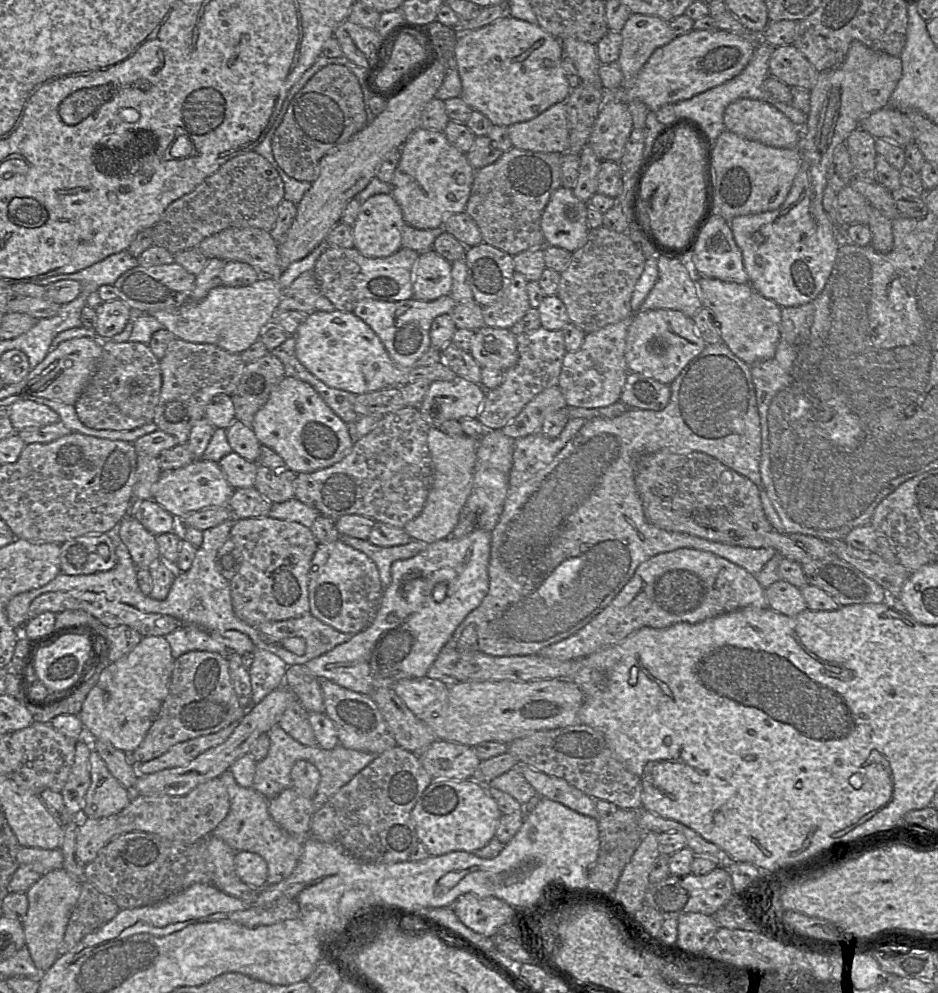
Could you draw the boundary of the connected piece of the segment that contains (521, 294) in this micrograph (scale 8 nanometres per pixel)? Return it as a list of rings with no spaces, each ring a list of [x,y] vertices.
[[[517,271],[504,294],[494,303],[483,307],[484,325],[510,329],[531,307],[527,294],[527,279]]]

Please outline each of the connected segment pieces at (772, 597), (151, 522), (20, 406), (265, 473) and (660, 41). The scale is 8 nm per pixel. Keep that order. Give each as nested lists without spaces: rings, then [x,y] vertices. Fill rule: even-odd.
[[[778,580],[767,589],[767,608],[785,616],[795,616],[807,609],[800,589],[785,580]]]
[[[153,499],[135,502],[131,505],[130,515],[134,516],[155,536],[177,529],[177,519]]]
[[[21,399],[8,407],[9,418],[15,431],[57,423],[60,417],[50,407],[29,399]]]
[[[257,465],[254,487],[271,503],[285,502],[295,497],[294,481],[297,474],[289,469],[273,470]]]
[[[635,13],[630,15],[620,33],[622,45],[617,64],[623,74],[623,86],[632,86],[652,53],[675,37],[667,21]]]

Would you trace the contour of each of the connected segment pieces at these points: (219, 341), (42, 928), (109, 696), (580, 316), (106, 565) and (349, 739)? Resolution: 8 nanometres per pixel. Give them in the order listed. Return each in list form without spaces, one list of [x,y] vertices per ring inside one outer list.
[[[261,276],[249,286],[219,285],[200,301],[189,300],[177,309],[155,311],[151,316],[176,338],[213,344],[230,353],[241,354],[260,339],[260,334],[276,314],[283,291],[277,279]]]
[[[64,868],[44,874],[26,892],[28,911],[23,920],[26,946],[35,966],[41,971],[49,970],[59,957],[61,945],[71,913],[82,891],[82,884],[75,881]]]
[[[165,636],[143,637],[139,644],[127,655],[110,663],[100,674],[97,684],[83,702],[79,718],[97,740],[110,743],[124,752],[135,751],[143,742],[159,710],[170,691],[174,667],[171,647]]]
[[[604,226],[590,228],[586,242],[572,253],[568,268],[560,273],[557,296],[565,304],[570,322],[587,334],[630,317],[634,313],[630,303],[632,293],[646,260],[627,232],[613,231]]]
[[[108,533],[83,535],[61,544],[60,570],[66,575],[109,571],[116,565],[116,545]]]
[[[320,679],[325,714],[333,721],[339,744],[347,749],[380,755],[397,746],[396,741],[370,695],[353,692],[338,686],[334,682]]]

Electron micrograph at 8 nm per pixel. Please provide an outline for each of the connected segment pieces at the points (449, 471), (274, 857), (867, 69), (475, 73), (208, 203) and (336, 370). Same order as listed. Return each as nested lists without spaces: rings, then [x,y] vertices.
[[[438,428],[429,429],[427,443],[433,464],[431,488],[420,514],[403,527],[413,540],[430,544],[450,537],[472,490],[479,440],[468,435],[450,436]]]
[[[230,770],[225,771],[219,778],[228,791],[230,810],[212,835],[223,840],[235,852],[247,851],[262,856],[268,866],[267,885],[274,885],[288,878],[303,853],[306,837],[295,836],[281,828],[269,814],[269,800],[252,787],[240,786]]]
[[[853,41],[848,49],[848,52],[844,60],[837,66],[818,73],[817,80],[810,92],[810,111],[808,113],[807,122],[803,128],[801,128],[801,138],[800,145],[798,147],[801,154],[801,166],[799,172],[793,180],[791,189],[783,202],[783,204],[776,210],[762,212],[757,214],[749,214],[743,216],[736,216],[729,221],[734,240],[741,250],[743,257],[744,268],[749,277],[749,283],[751,286],[760,293],[763,297],[773,300],[781,308],[790,306],[799,306],[813,301],[819,296],[819,294],[824,289],[831,271],[834,266],[837,251],[840,245],[839,232],[836,230],[834,223],[831,221],[827,213],[823,208],[823,192],[827,185],[827,172],[830,165],[835,148],[841,144],[845,143],[847,137],[850,133],[860,128],[861,121],[866,118],[871,113],[887,107],[889,105],[890,97],[895,90],[899,80],[902,76],[902,63],[900,57],[891,56],[881,51],[873,50],[859,41]]]
[[[508,16],[459,35],[454,49],[454,66],[462,83],[465,103],[485,115],[493,125],[510,126],[537,117],[552,105],[565,102],[571,87],[562,68],[564,49],[560,40],[537,24]]]
[[[248,151],[222,164],[192,192],[172,202],[152,228],[153,244],[175,254],[227,228],[253,227],[270,232],[283,199],[284,184],[277,171],[263,156]]]
[[[314,311],[295,333],[299,362],[331,388],[357,395],[386,388],[401,388],[417,380],[452,381],[457,374],[444,361],[428,366],[399,367],[390,358],[377,334],[353,312]]]

